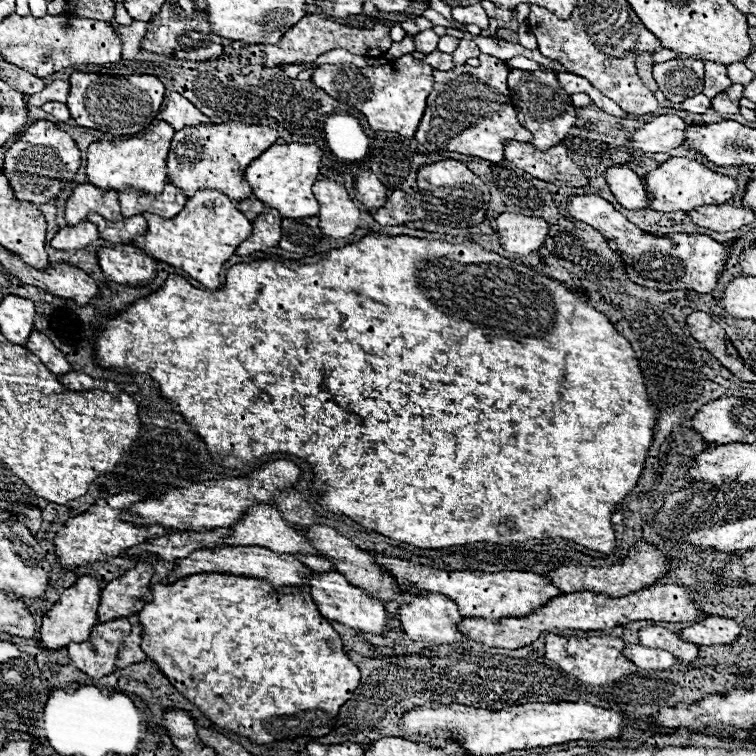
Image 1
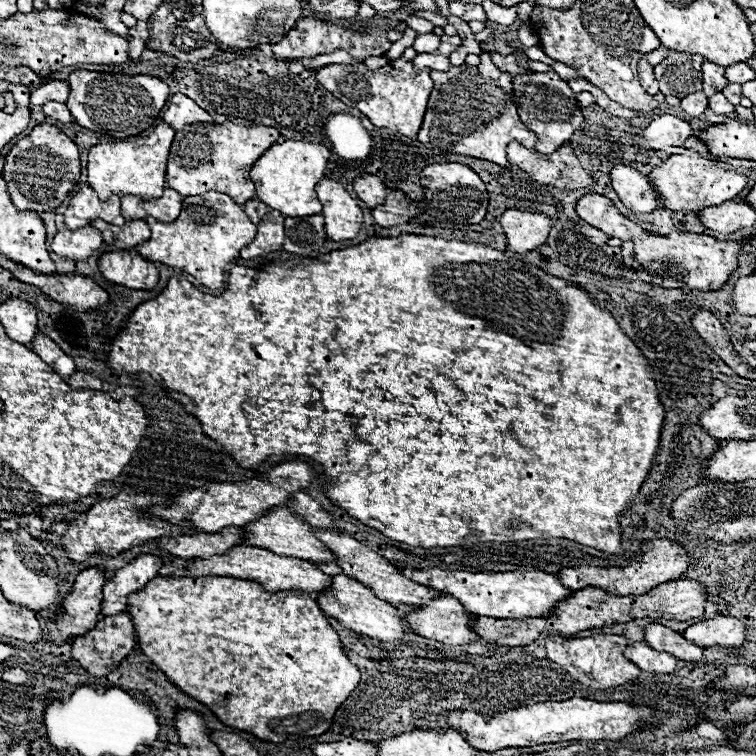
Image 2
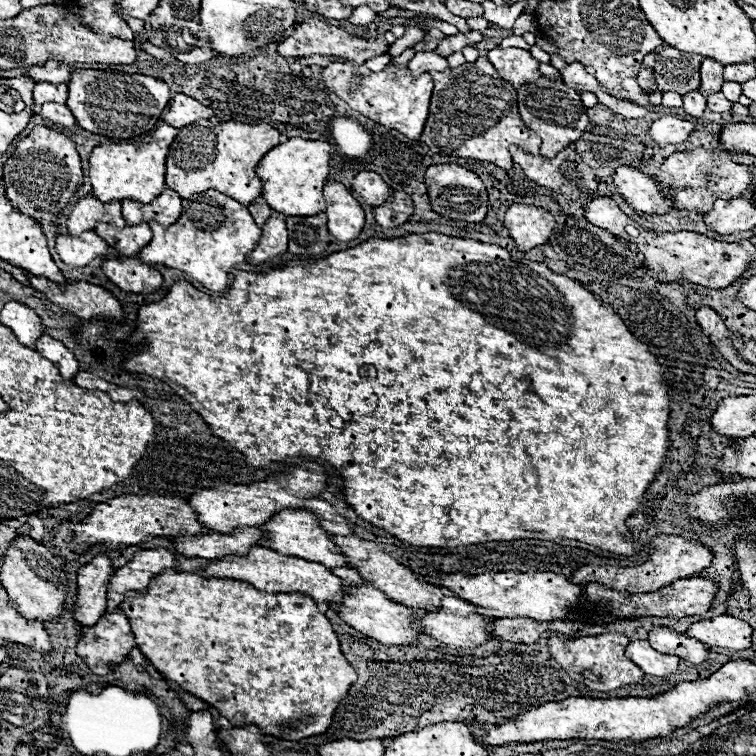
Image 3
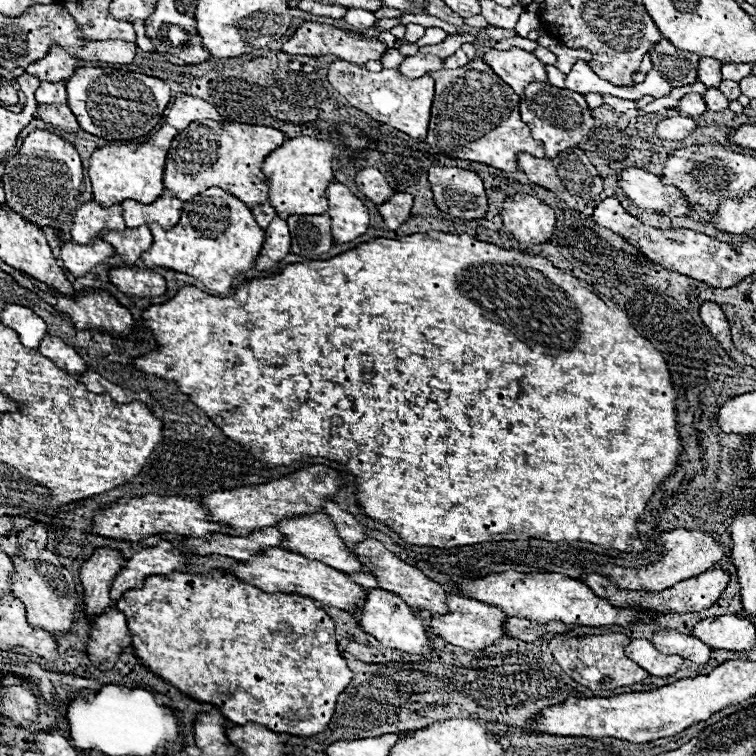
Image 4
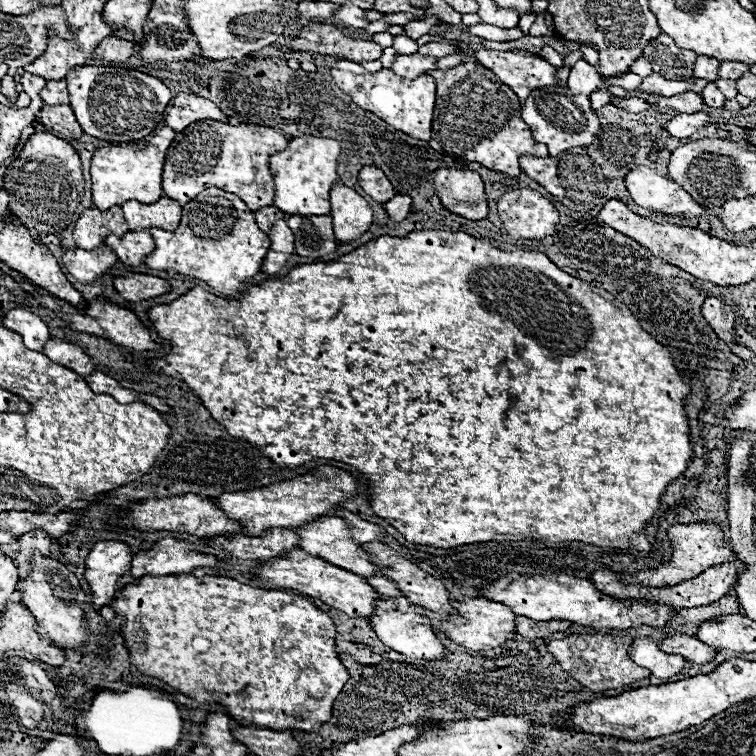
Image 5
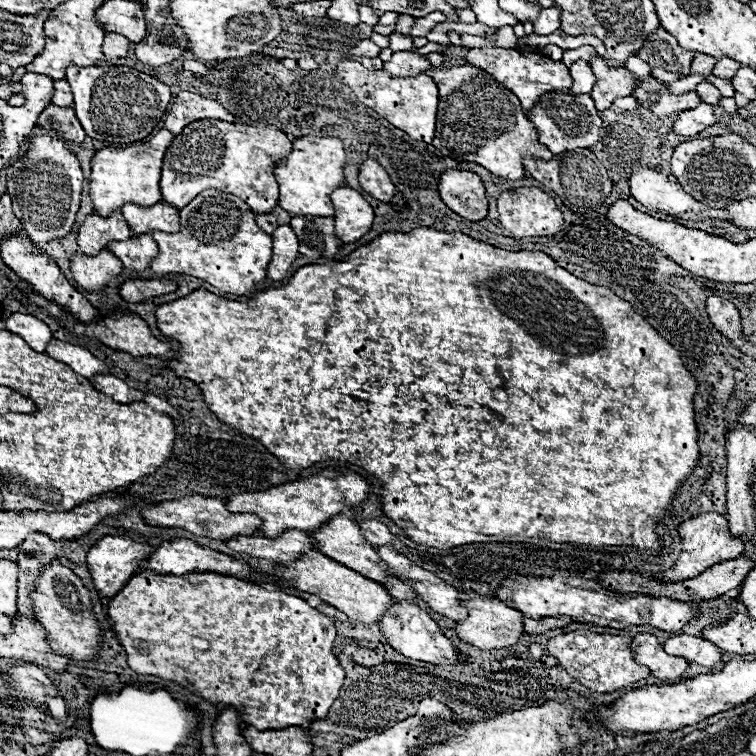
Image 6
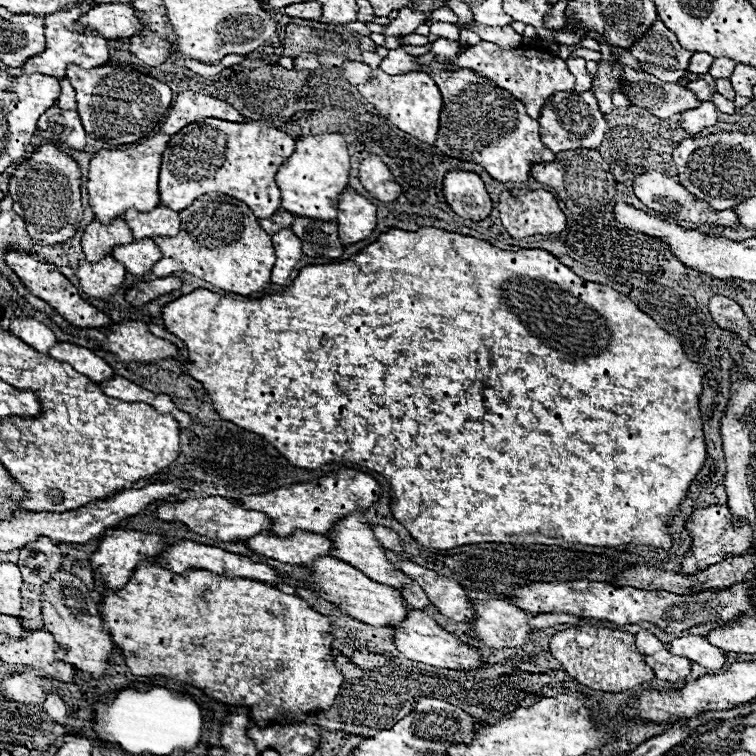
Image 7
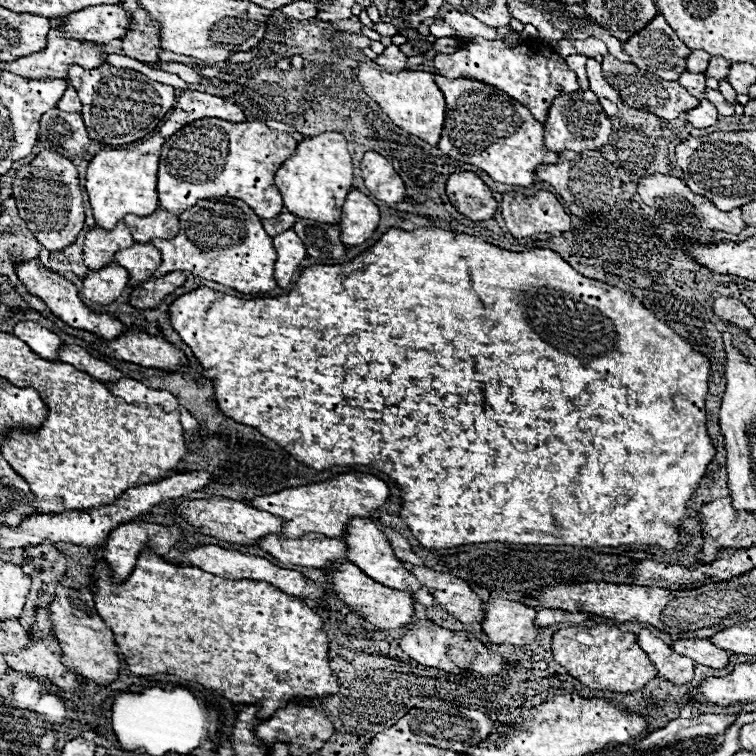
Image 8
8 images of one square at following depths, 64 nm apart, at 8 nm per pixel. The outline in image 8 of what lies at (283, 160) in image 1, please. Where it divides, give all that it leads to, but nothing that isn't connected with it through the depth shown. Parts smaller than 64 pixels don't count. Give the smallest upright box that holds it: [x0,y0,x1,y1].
[275,132,354,224]

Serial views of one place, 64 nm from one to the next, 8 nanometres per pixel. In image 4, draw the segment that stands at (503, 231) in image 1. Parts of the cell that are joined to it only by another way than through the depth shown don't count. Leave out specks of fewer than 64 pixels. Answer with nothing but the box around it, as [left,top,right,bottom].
[500,194,556,244]

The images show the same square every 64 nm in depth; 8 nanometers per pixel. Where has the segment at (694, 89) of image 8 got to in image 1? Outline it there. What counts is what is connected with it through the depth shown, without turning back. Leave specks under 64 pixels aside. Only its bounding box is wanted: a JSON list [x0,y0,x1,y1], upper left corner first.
[712,92,740,114]

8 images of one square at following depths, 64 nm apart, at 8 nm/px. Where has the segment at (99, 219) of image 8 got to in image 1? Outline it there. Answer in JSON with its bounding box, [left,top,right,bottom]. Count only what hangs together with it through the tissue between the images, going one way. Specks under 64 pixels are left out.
[86,120,174,196]

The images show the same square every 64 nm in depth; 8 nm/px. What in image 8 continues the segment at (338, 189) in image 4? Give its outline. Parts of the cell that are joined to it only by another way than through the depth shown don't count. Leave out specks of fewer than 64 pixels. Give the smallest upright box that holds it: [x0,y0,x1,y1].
[340,190,380,246]

